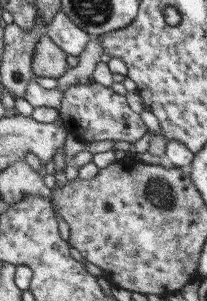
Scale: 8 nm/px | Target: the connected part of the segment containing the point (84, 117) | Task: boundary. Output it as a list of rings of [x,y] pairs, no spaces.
[[[94,81],[71,86],[64,91],[58,113],[62,126],[68,133],[79,135],[85,142],[128,141],[134,144],[149,131],[140,115],[129,108],[126,97],[115,93],[111,87],[104,87]]]

